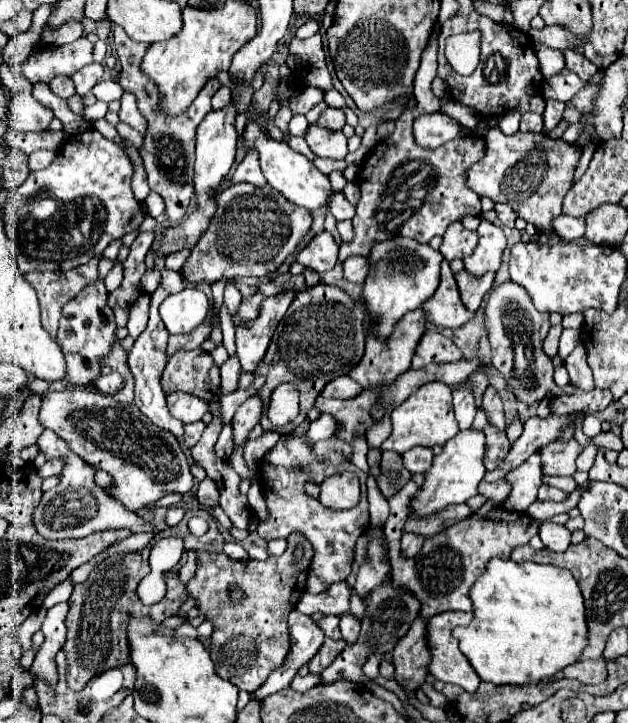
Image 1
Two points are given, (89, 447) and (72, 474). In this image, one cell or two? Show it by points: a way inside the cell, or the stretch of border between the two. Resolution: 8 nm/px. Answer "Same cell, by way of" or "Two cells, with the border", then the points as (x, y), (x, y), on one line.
Two cells, with the border (45, 429), (55, 432), (74, 454), (77, 454), (84, 462), (97, 469)

